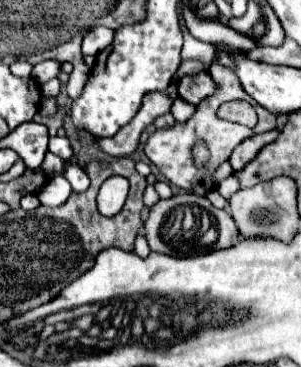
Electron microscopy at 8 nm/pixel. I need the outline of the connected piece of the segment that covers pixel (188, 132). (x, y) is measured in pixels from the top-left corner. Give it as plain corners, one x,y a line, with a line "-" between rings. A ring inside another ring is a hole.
213,64
209,68
209,74
213,76
217,88
215,88
215,94
209,96
207,100
203,100
199,106
197,106
197,112
187,120
187,122
175,122
175,126
171,128
159,128
155,130
155,134
151,134
151,138
147,140
145,144
145,154
147,158
159,168
159,172
177,188
183,188
183,190
191,190
195,194
209,194
213,188
215,188
215,180
213,180
213,174
217,172
219,164
229,160
233,148
245,140
247,136
253,136
253,134
261,134
261,132
267,132
267,130
273,130
275,128
275,120
277,116
271,116
271,112
267,112
267,108
259,108
259,104
255,104
255,100
251,96
247,96
247,92
241,88
239,84
239,78
235,76
235,72
231,72
229,68
223,68
221,64
-
229,100
247,100
255,106
257,110
257,116
259,116
259,122
255,128
247,128
243,124
237,124
237,122
227,122
227,120
221,120
217,116
217,110
223,102
229,102
-
197,140
205,140
207,146
209,146
209,152
211,152
211,160
207,166
199,168
193,164
193,158
191,158
191,148

